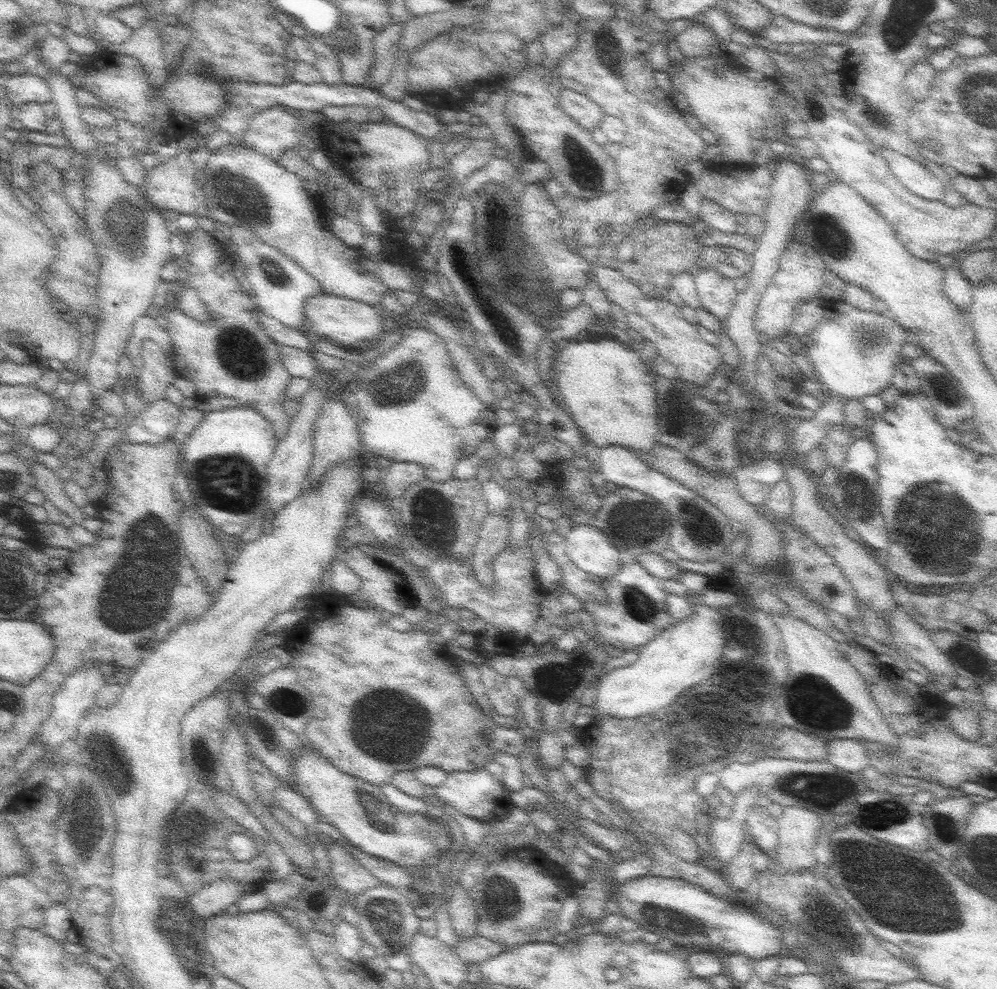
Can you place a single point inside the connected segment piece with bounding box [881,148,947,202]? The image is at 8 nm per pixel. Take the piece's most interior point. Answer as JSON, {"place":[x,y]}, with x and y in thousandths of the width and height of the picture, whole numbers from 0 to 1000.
{"place":[918,179]}

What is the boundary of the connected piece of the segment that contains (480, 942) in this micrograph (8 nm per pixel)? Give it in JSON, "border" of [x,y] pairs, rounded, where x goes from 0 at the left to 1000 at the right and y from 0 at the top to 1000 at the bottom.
{"border":[[[484,946],[460,948],[460,952],[454,961],[458,963],[458,969],[462,969],[468,977],[480,977],[482,973],[507,963],[507,959],[503,954],[496,954],[494,950],[488,950]]]}

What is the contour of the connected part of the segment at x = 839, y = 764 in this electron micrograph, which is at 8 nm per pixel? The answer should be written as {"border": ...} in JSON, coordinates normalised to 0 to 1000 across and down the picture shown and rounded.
{"border":[[[834,748],[829,768],[846,781],[866,781],[872,775],[872,764],[866,752],[856,748]]]}

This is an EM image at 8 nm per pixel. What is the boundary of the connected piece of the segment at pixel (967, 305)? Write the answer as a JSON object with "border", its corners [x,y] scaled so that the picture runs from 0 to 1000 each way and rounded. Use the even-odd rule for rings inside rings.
{"border":[[[960,265],[958,269],[952,269],[946,275],[948,277],[948,281],[946,281],[946,295],[948,295],[948,299],[952,299],[952,303],[956,303],[956,307],[964,315],[972,317],[974,315],[974,305],[976,305],[974,301],[976,301],[978,289],[964,277],[962,267],[964,265]]]}

